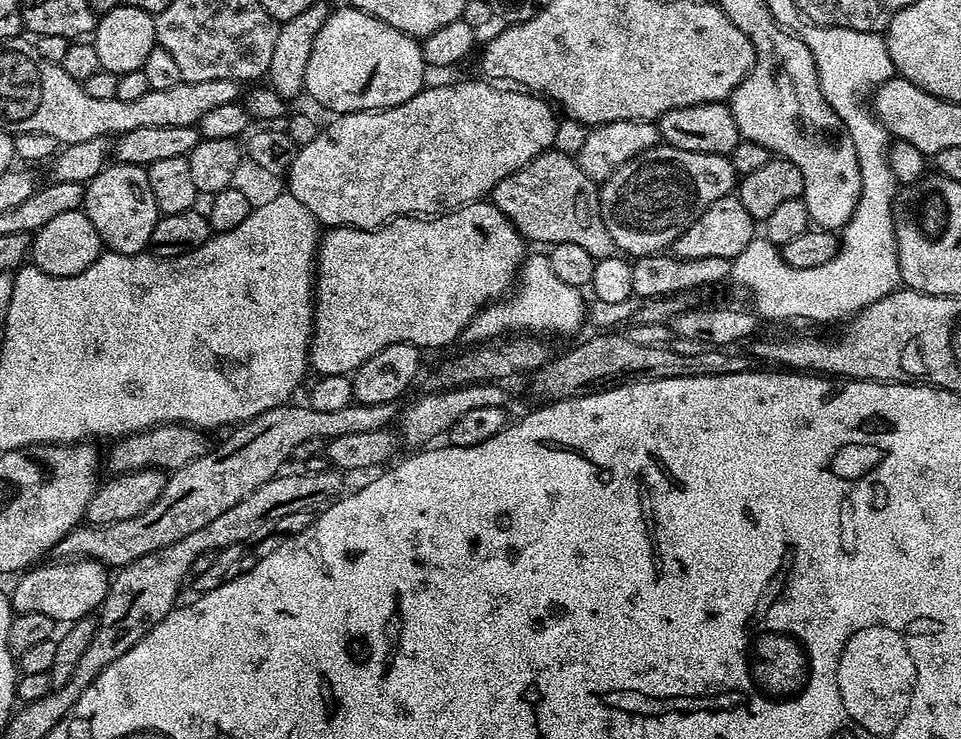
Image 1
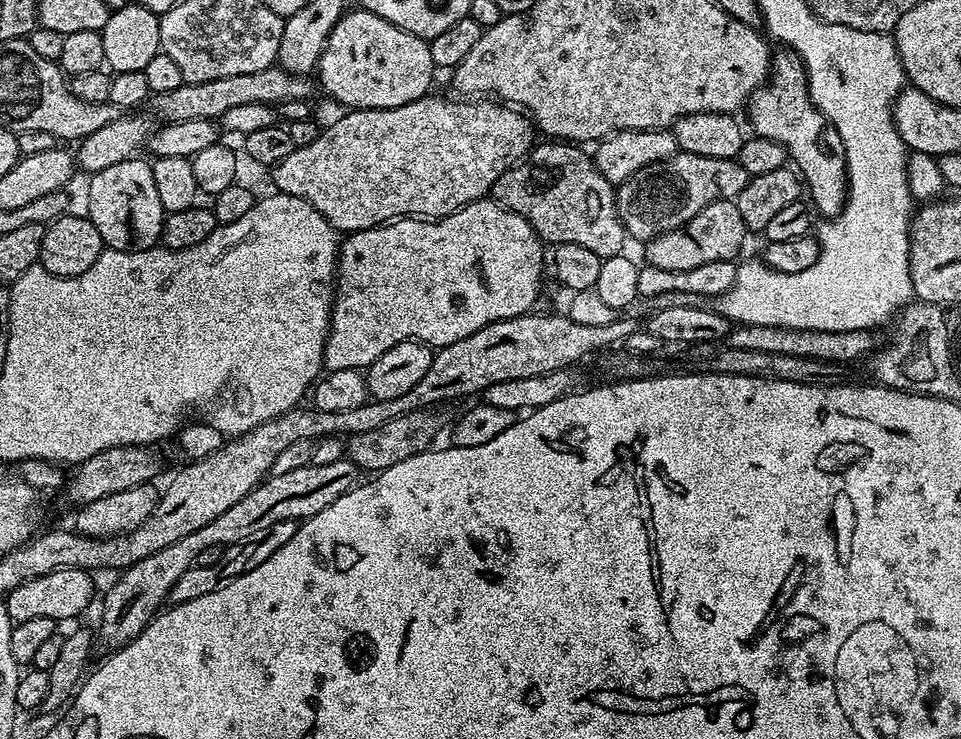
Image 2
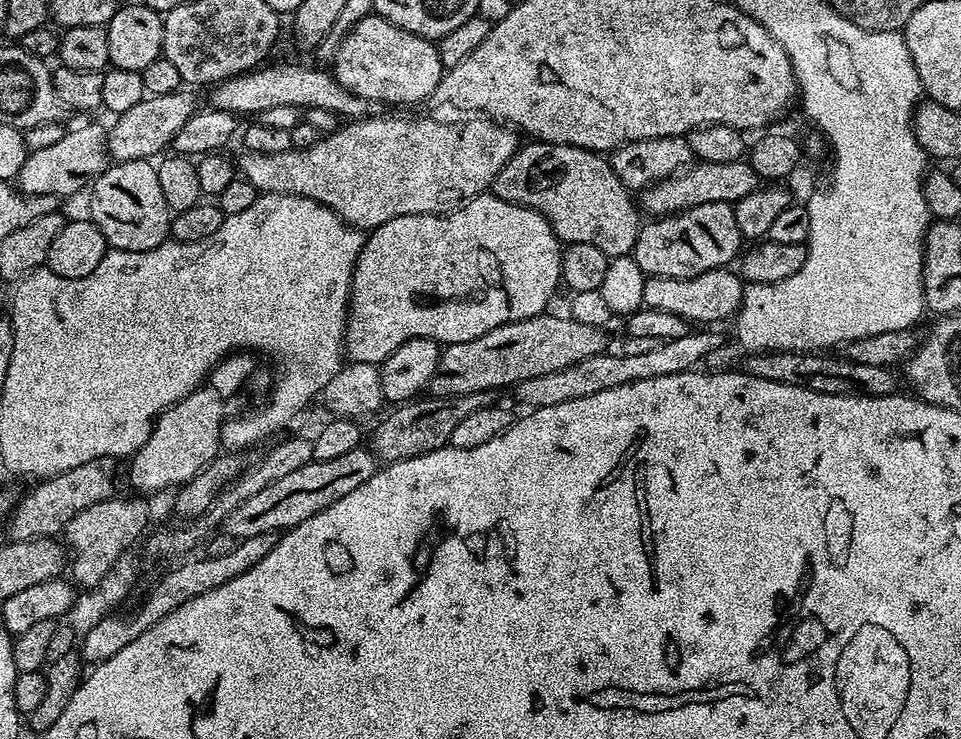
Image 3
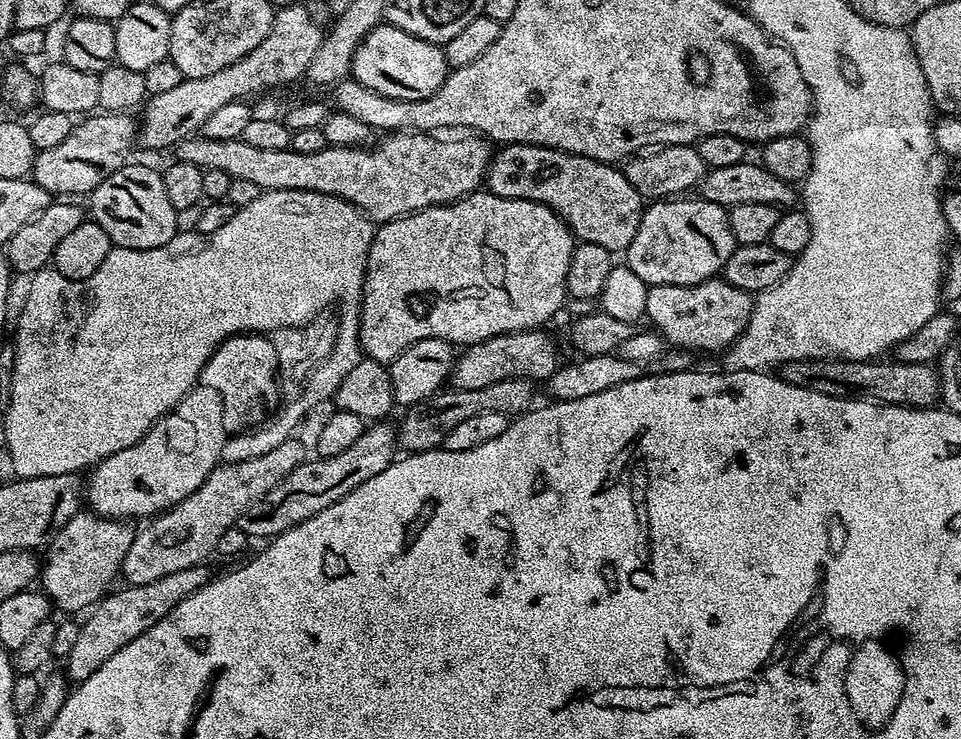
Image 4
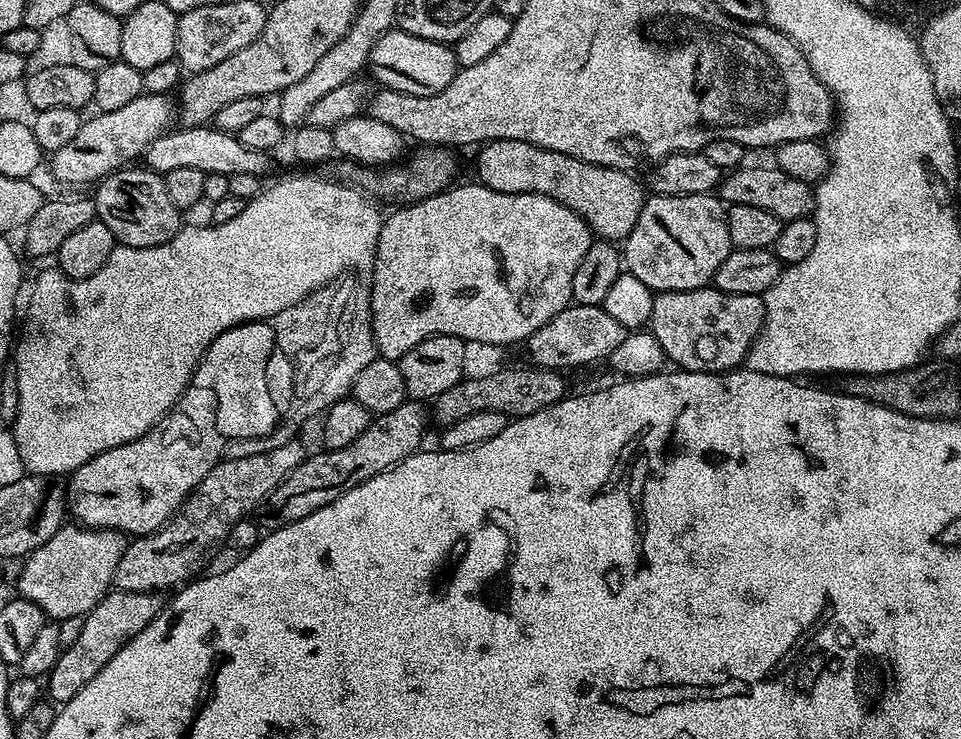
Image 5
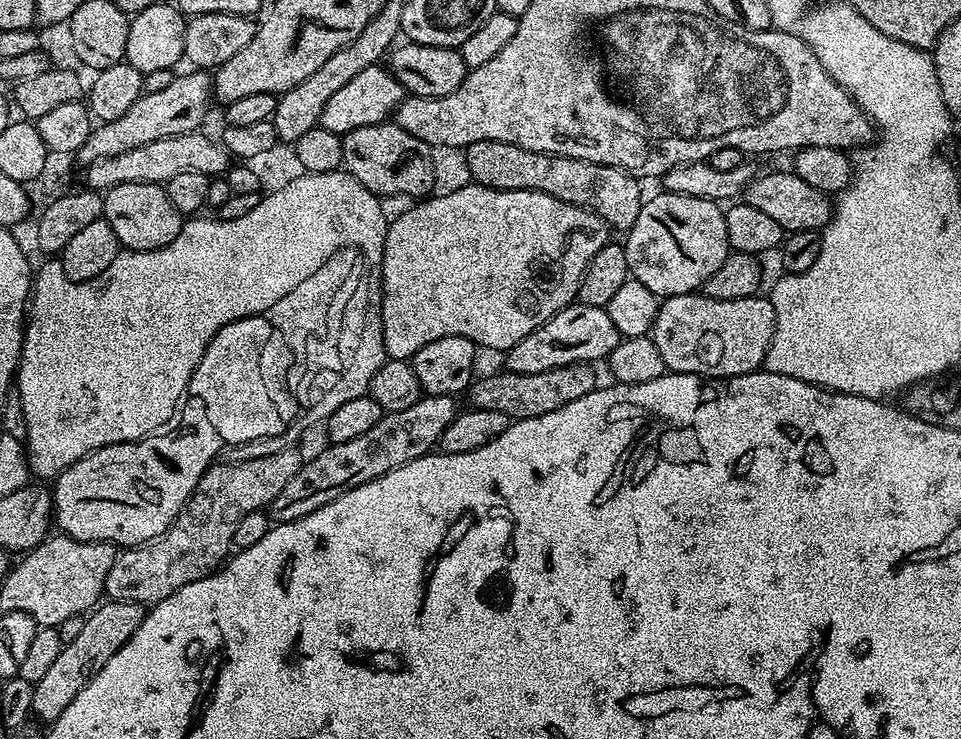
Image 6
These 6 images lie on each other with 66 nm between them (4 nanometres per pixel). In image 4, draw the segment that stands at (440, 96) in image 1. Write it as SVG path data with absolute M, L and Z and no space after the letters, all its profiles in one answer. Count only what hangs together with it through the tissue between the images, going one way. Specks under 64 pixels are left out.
M393 132L380 138L380 141L377 139L371 146L357 146L355 148L351 148L350 146L342 146L341 148L329 146L322 150L318 150L318 154L298 154L291 150L285 150L283 152L279 152L278 150L257 150L255 146L247 144L243 138L238 140L215 140L214 138L206 138L202 134L197 134L189 136L188 139L183 140L181 144L177 144L174 149L174 156L177 160L190 162L194 166L198 166L205 170L210 168L222 170L227 176L239 178L246 182L254 182L254 186L258 186L261 190L270 192L274 190L310 190L311 192L321 192L322 194L337 196L346 202L350 202L357 210L364 213L369 220L373 222L383 222L386 220L393 220L399 216L410 216L414 212L421 212L423 208L434 208L438 204L452 204L456 200L462 199L463 196L468 196L471 192L477 191L477 189L485 183L488 174L488 165L494 155L493 149L488 149L488 147L490 147L489 141L484 138L472 138L476 140L439 140L440 138L439 135L426 132Z

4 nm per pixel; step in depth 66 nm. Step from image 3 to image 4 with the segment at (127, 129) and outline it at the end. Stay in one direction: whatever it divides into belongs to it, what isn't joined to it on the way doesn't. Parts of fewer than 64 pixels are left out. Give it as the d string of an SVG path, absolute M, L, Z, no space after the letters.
M300 2L277 11L274 22L270 26L270 34L255 50L250 50L246 58L238 58L230 66L217 70L214 74L206 74L206 78L190 78L178 82L168 92L149 96L143 105L144 117L138 120L138 140L148 148L175 149L177 144L189 136L197 135L203 129L210 114L215 114L226 102L235 100L247 101L255 92L264 92L267 88L280 88L290 84L300 76L303 77L310 66L310 58L322 46L326 31L325 25L316 21L316 16Z

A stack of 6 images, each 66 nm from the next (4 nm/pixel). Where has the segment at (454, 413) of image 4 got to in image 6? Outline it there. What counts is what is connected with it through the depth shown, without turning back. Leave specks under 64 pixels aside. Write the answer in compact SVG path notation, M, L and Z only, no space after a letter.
M567 364L554 370L542 370L542 374L492 372L489 376L473 379L466 392L467 403L473 408L498 410L498 414L506 414L509 421L538 418L538 414L550 414L550 410L558 410L593 392L598 387L594 369L592 364Z

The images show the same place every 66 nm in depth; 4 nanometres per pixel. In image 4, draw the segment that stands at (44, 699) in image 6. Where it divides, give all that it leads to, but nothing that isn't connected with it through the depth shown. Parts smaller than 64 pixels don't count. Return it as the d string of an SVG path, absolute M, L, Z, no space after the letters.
M204 564L190 566L186 570L166 574L166 578L154 578L154 582L124 586L121 592L109 591L108 595L83 617L85 620L80 624L74 650L70 650L66 658L68 680L79 682L90 678L90 674L94 674L94 670L98 670L106 662L106 658L114 658L114 654L118 654L118 650L122 650L126 642L134 642L138 634L162 622L162 618L166 618L170 610L178 606L178 602L190 598L190 594L208 583L210 573L206 569Z

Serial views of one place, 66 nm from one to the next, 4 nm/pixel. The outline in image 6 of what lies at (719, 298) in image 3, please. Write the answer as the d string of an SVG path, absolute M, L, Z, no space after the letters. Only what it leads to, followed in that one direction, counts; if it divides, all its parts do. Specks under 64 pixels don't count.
M696 292L666 296L660 300L660 309L650 333L654 346L662 353L662 362L668 372L685 372L705 378L741 376L761 371L766 350L776 333L776 315L771 299L757 294L746 298L719 300Z

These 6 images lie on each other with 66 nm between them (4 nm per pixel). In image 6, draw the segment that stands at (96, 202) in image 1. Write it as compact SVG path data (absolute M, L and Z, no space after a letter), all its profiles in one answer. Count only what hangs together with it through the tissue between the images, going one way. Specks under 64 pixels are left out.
M122 182L118 186L107 189L103 197L102 219L110 226L110 230L114 230L114 234L125 249L133 252L158 250L174 242L174 238L178 238L182 214L174 210L174 202L170 202L167 191L161 185L146 182Z

